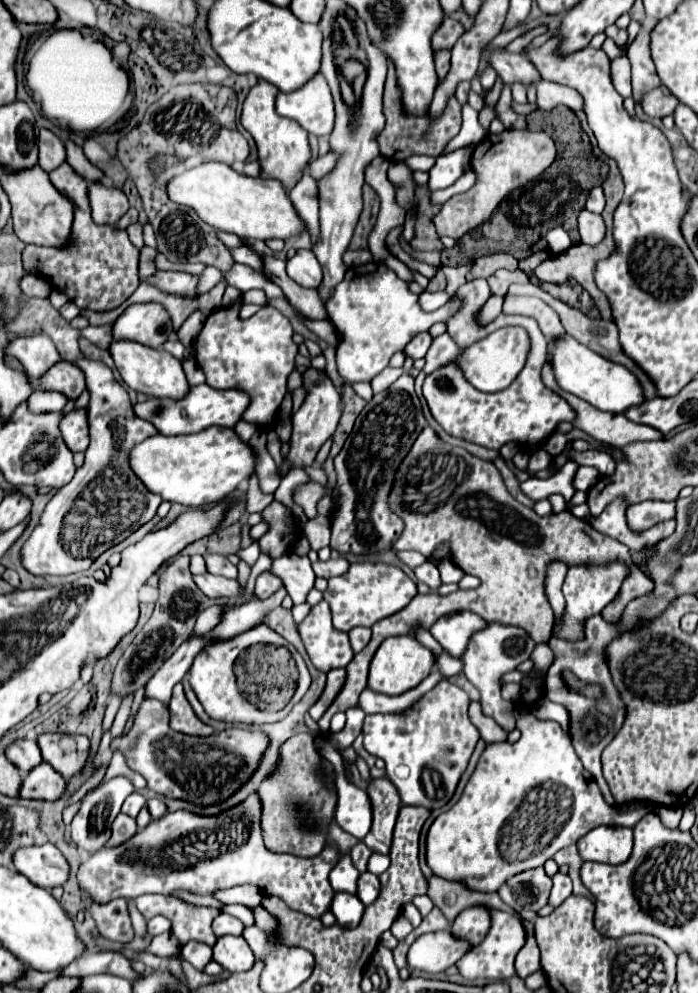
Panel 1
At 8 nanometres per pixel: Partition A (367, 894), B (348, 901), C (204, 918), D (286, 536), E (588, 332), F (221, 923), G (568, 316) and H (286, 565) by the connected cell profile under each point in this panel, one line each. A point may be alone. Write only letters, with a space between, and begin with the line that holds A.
A
B
C
D
E G
F
H

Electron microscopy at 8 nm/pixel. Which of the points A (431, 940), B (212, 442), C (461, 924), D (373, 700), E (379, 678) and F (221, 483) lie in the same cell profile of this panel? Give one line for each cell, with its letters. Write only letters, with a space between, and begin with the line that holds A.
A
B F
C
D
E

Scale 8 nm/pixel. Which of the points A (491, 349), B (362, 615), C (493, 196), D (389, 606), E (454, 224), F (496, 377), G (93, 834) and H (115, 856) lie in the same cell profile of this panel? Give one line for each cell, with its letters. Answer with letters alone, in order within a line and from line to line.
A F
B D
C E
G
H

